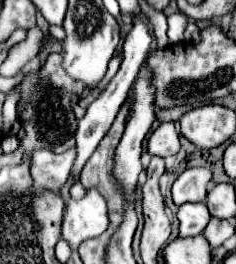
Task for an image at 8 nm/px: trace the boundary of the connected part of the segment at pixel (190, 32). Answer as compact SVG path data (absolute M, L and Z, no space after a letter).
M188 20L188 24L186 24L186 30L184 30L184 40L186 42L192 42L192 44L200 44L200 28L196 26L196 22L194 20Z

